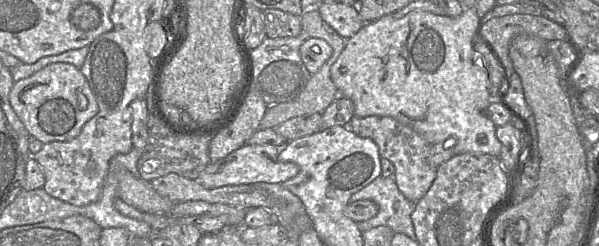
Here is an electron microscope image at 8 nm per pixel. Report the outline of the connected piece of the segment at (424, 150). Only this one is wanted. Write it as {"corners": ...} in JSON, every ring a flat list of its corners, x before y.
{"corners":[[354,115,347,126,359,137,369,138,376,143,380,157,388,159,394,165,394,179,408,200,416,203,428,192,436,177,437,169,427,163,429,147,432,145,420,134,391,117,360,118]]}

